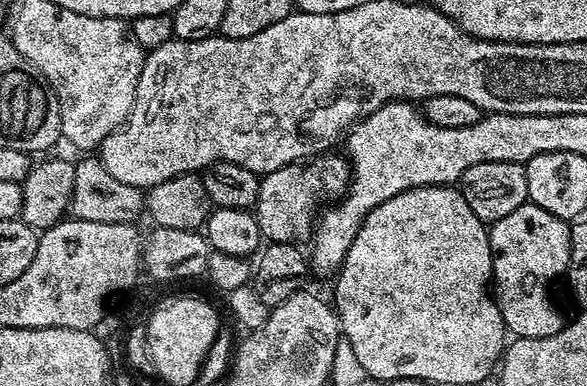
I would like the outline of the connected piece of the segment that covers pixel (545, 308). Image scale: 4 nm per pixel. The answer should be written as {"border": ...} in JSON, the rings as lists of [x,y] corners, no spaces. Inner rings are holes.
{"border":[[[525,204],[522,208],[514,208],[510,216],[502,216],[502,220],[491,223],[488,231],[490,248],[492,249],[492,280],[496,306],[502,312],[505,327],[518,338],[545,338],[554,336],[563,326],[565,319],[560,319],[560,310],[552,303],[552,294],[548,289],[556,277],[563,275],[570,260],[571,225],[558,216],[550,216],[546,208],[538,208]]]}

